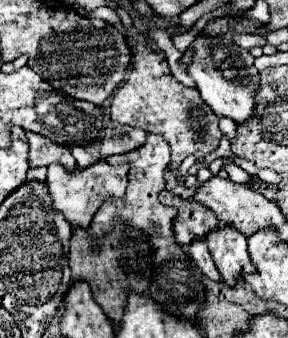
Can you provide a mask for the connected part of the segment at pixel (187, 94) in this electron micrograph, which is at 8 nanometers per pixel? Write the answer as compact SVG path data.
M129 28L129 48L133 52L133 68L129 70L131 78L117 88L111 98L111 120L135 128L143 128L151 134L161 134L163 140L171 146L169 170L175 170L179 184L185 184L183 176L177 172L181 162L187 156L203 160L207 154L217 150L221 142L219 118L203 102L197 88L187 88L177 82L167 66L167 60L157 52L151 52L143 34L137 28Z

